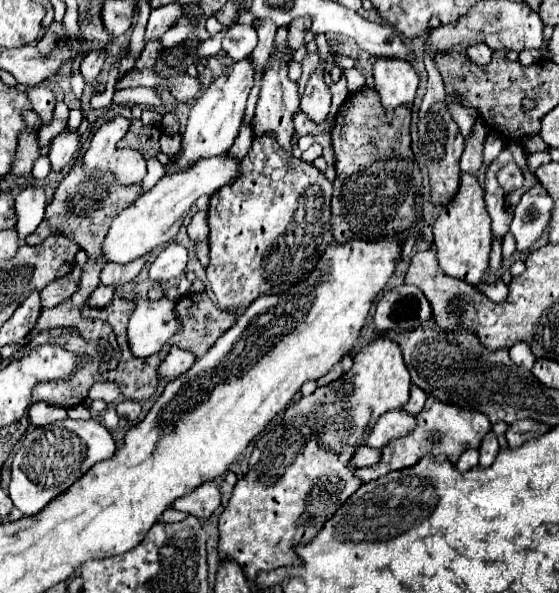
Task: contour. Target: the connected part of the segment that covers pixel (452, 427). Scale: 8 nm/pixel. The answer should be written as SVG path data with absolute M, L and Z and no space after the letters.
M428 398L424 410L416 416L418 418L418 426L414 432L410 432L408 436L400 438L400 440L392 440L392 444L386 444L382 448L382 460L374 466L366 466L356 470L356 476L360 476L362 482L370 482L376 480L392 470L402 470L408 466L414 466L420 456L424 454L446 454L452 462L456 462L460 458L460 454L468 448L480 448L480 442L484 438L484 434L490 432L492 424L488 420L488 416L484 416L482 412L476 410L464 410L452 404L444 404L436 398Z

